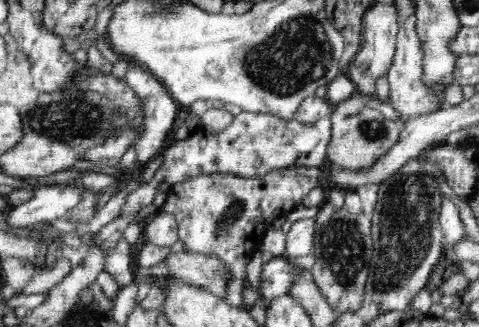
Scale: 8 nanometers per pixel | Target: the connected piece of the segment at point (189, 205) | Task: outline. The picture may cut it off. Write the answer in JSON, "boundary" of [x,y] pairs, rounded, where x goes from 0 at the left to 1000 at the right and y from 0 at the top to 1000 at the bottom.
{"boundary":[[[666,508],[589,511],[566,520],[553,535],[541,535],[537,544],[445,526],[386,547],[349,587],[347,639],[367,664],[372,731],[382,740],[384,765],[399,765],[399,774],[420,780],[453,780],[453,789],[474,810],[472,823],[480,832],[476,865],[468,875],[474,930],[507,945],[503,911],[507,911],[507,869],[518,841],[518,804],[534,768],[543,765],[553,709],[574,679],[574,667],[603,654],[618,630],[630,624],[630,612],[647,581],[670,566],[664,554],[668,532]]]}

